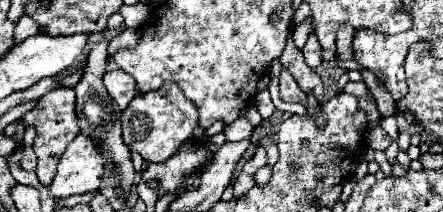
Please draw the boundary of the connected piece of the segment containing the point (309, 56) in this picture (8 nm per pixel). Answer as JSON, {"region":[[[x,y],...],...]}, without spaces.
{"region":[[[314,32],[308,36],[308,42],[306,42],[306,46],[304,46],[302,52],[304,52],[306,64],[308,64],[312,70],[322,64],[322,48],[320,48],[320,42],[318,42],[318,38],[316,38]]]}

